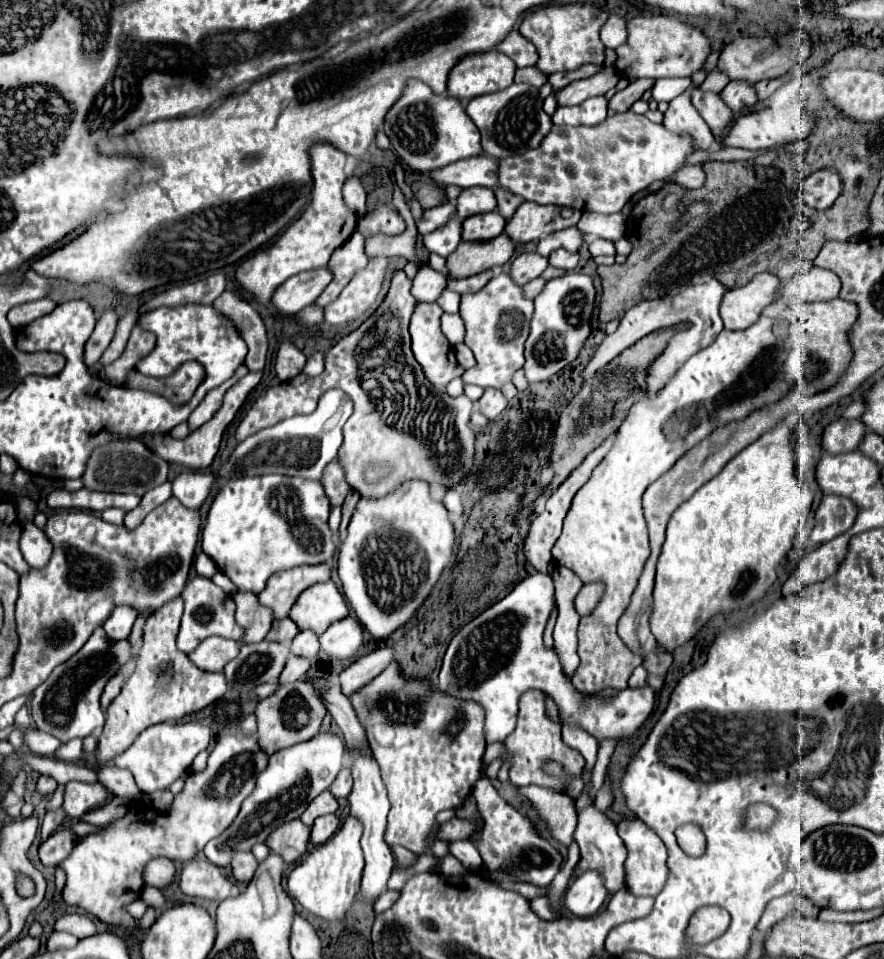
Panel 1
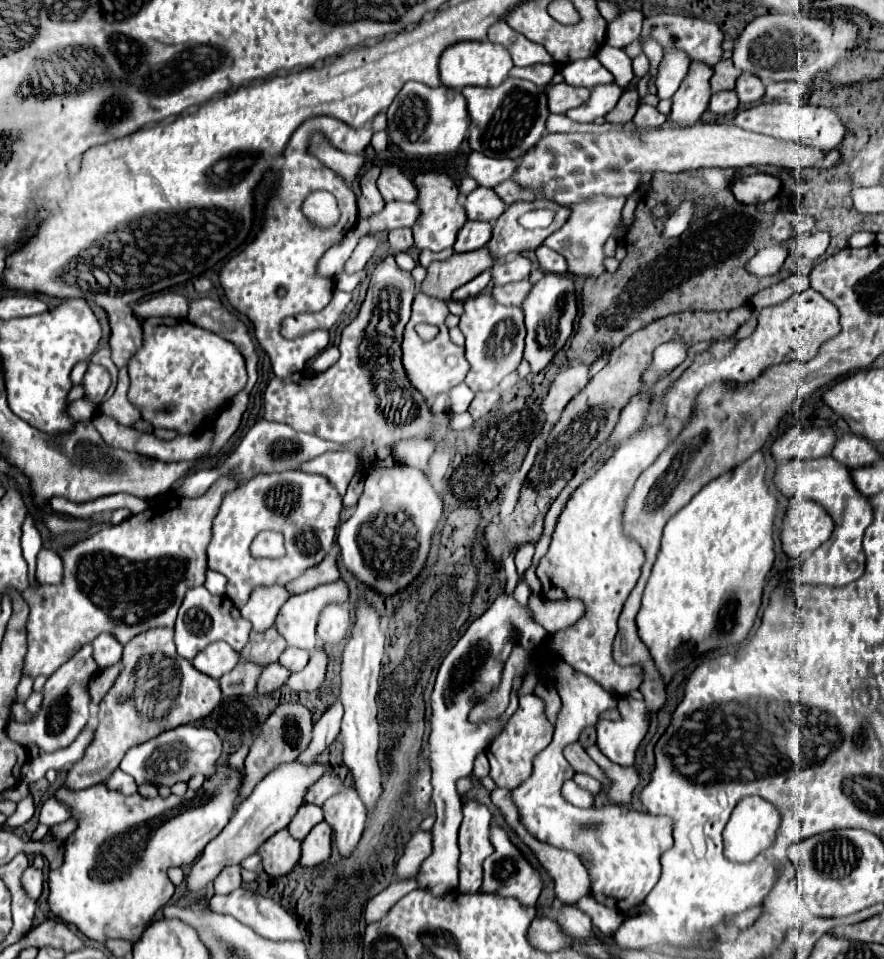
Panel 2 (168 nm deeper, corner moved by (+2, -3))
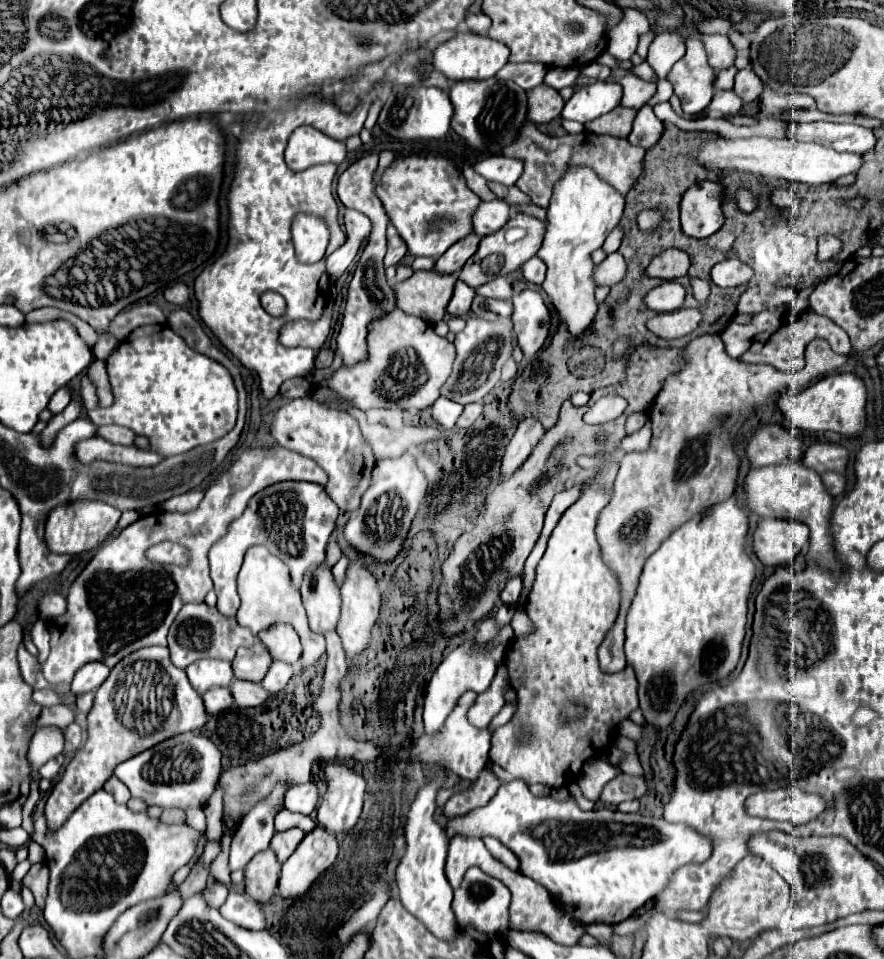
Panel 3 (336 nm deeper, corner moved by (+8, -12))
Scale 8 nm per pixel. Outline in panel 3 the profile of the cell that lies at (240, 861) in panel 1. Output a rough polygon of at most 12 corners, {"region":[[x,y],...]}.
{"region":[[210,882],[204,890],[210,908],[220,908],[228,896],[228,888]]}

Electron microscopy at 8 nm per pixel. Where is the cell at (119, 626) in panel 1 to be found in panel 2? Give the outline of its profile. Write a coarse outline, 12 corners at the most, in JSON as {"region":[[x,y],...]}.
{"region":[[112,635],[92,641],[98,669],[112,667],[122,657],[122,645]]}

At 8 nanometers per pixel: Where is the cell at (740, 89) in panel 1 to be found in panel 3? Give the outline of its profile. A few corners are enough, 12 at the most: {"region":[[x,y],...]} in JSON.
{"region":[[738,70],[734,92],[742,102],[762,94],[762,81],[750,70]]}

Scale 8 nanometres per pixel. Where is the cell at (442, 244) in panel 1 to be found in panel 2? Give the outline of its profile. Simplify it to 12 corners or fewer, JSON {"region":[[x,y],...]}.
{"region":[[446,173],[414,177],[418,249],[452,247],[468,221]]}

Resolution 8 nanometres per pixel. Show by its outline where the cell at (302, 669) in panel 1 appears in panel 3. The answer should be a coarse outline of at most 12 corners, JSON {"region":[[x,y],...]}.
{"region":[[232,680],[234,702],[242,708],[260,706],[270,698],[256,682]]}

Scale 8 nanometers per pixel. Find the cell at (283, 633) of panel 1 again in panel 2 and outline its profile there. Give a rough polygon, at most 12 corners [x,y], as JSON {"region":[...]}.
{"region":[[274,627],[252,631],[240,651],[244,661],[270,665],[286,649]]}

